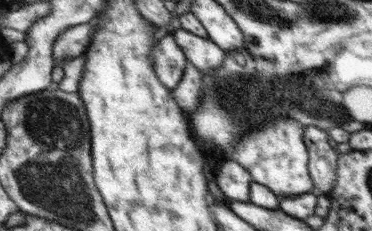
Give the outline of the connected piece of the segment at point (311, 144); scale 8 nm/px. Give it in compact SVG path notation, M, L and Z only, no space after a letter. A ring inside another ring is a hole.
M308 126L305 128L304 144L308 151L308 168L314 187L328 195L333 189L337 177L336 149L329 144L328 133L325 130Z

